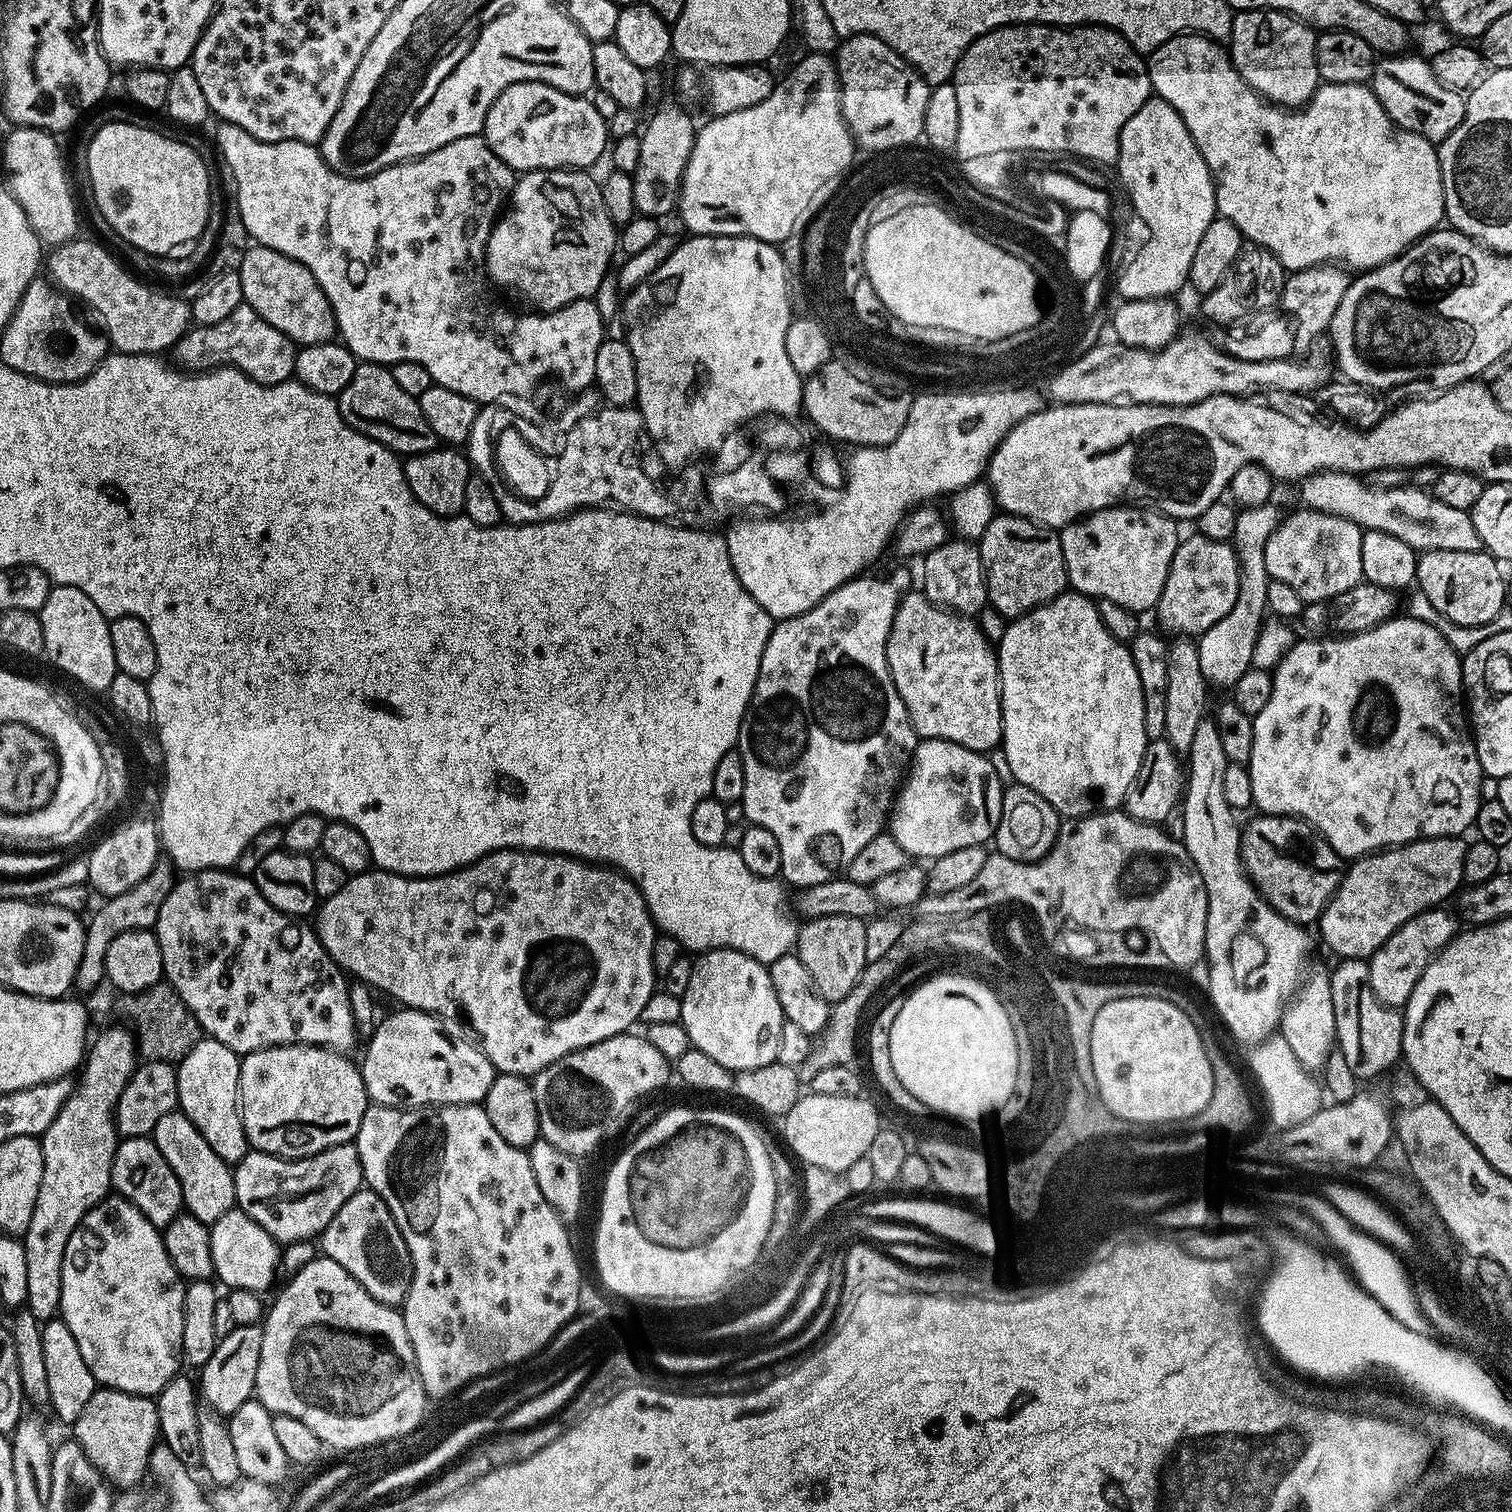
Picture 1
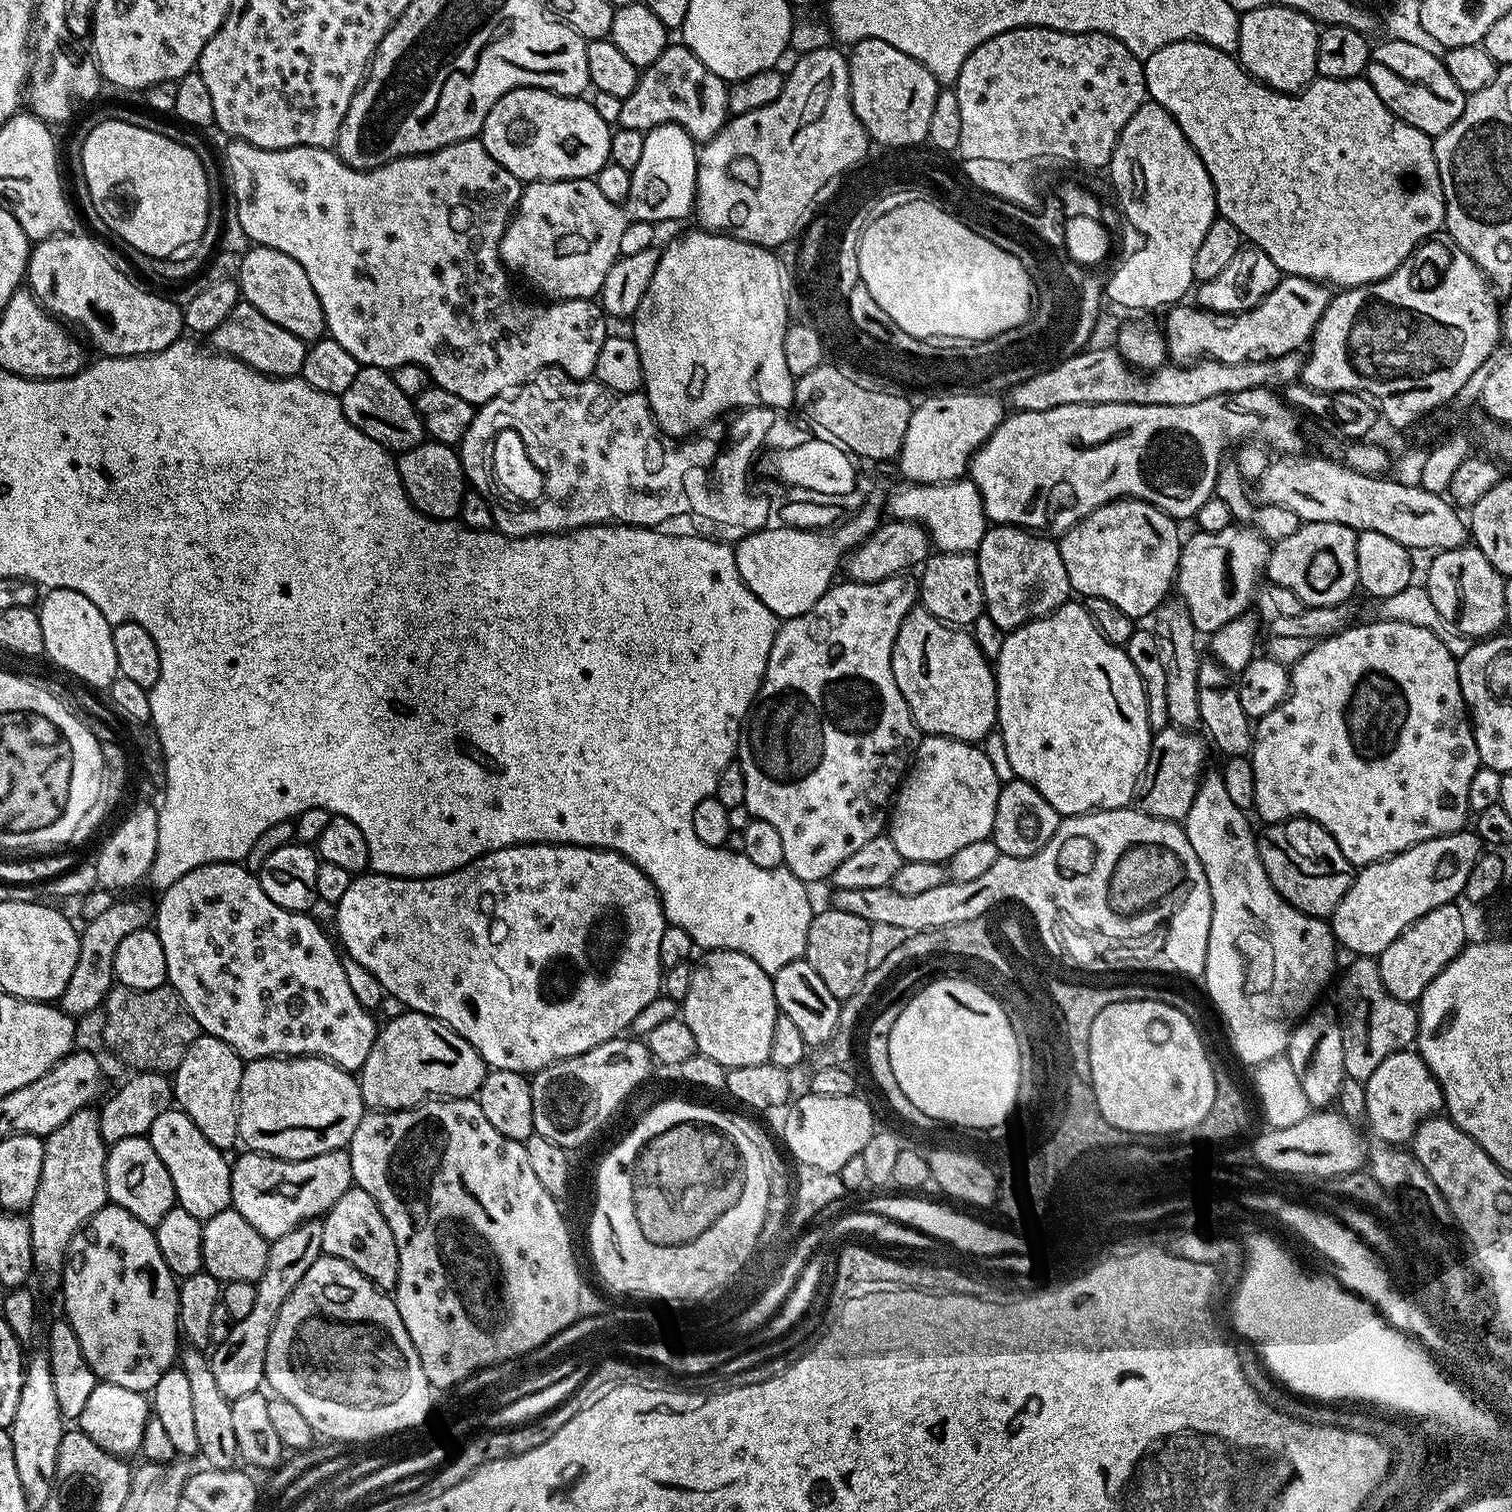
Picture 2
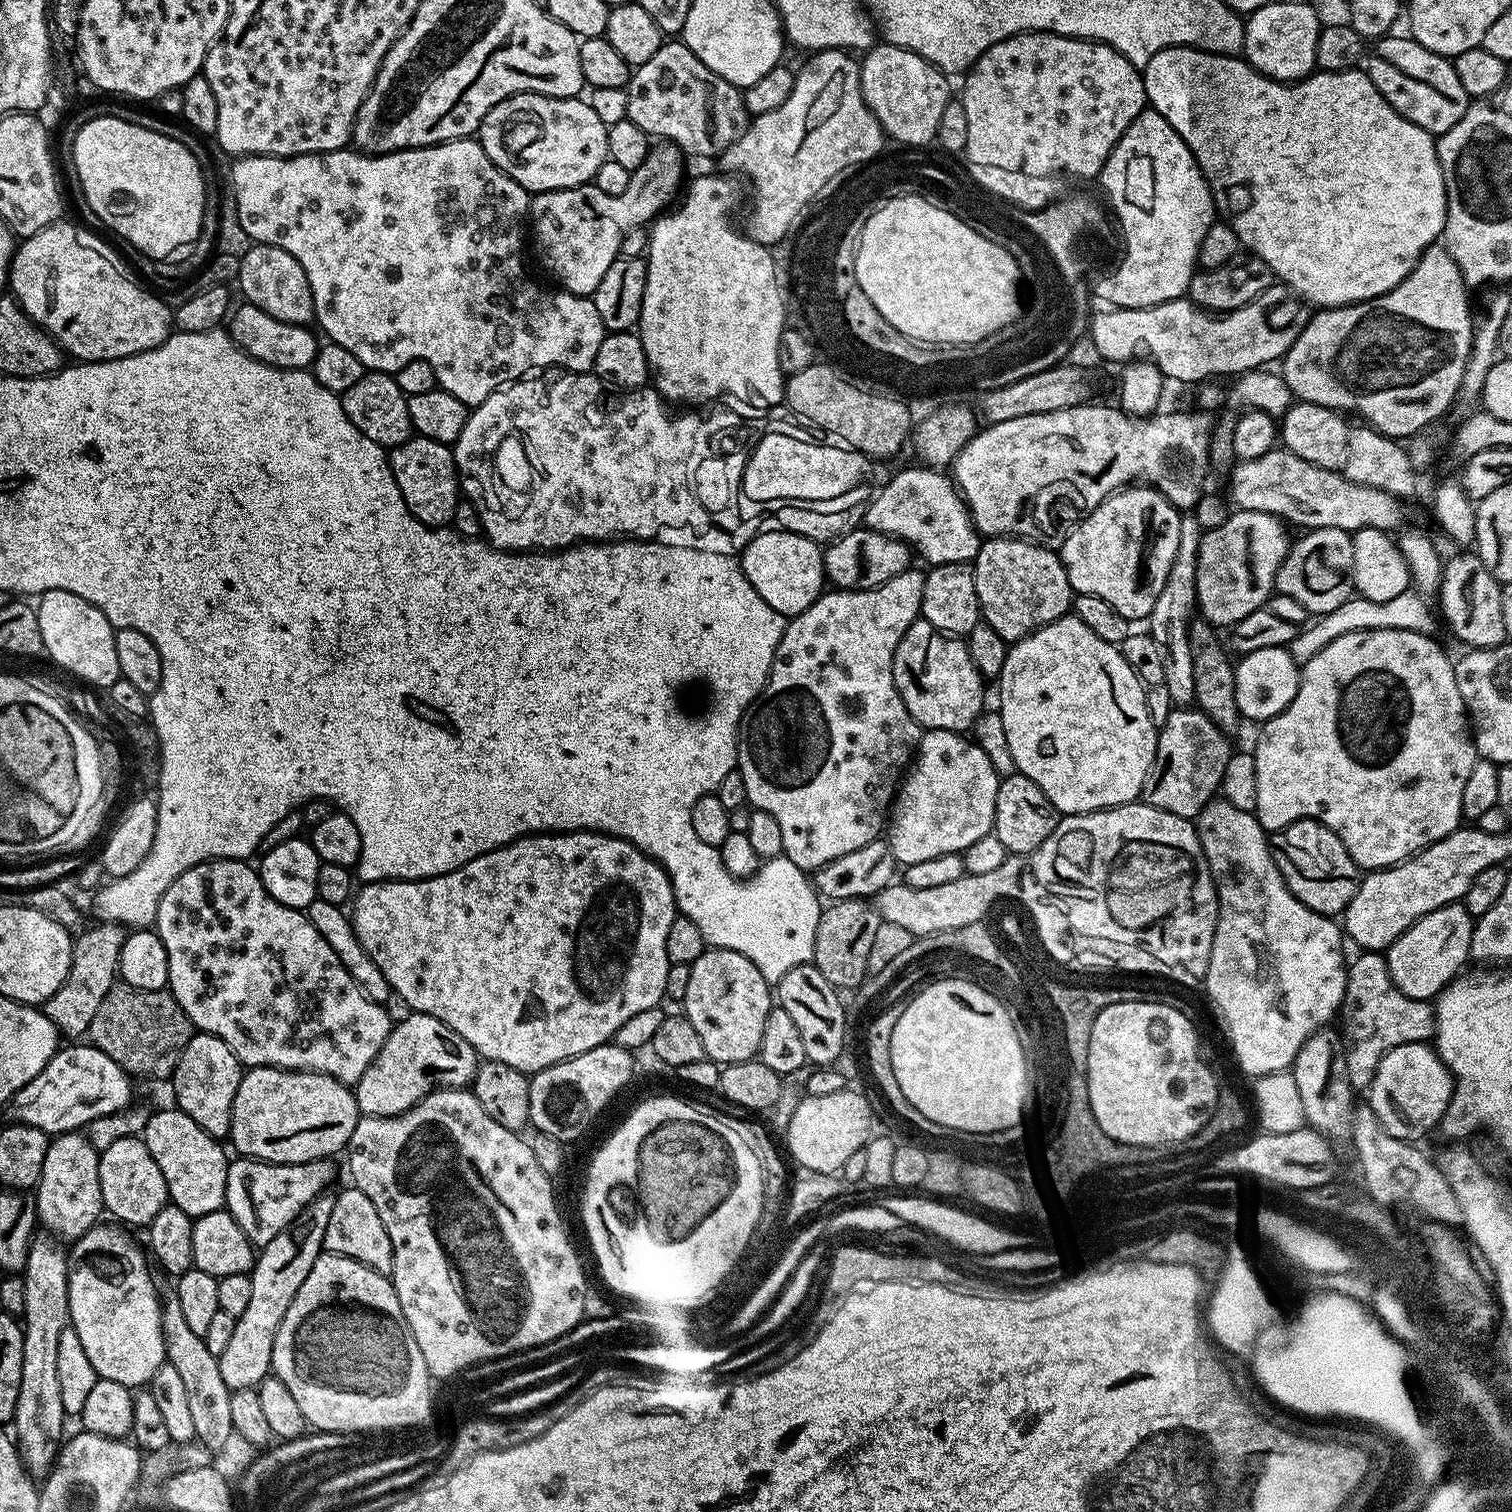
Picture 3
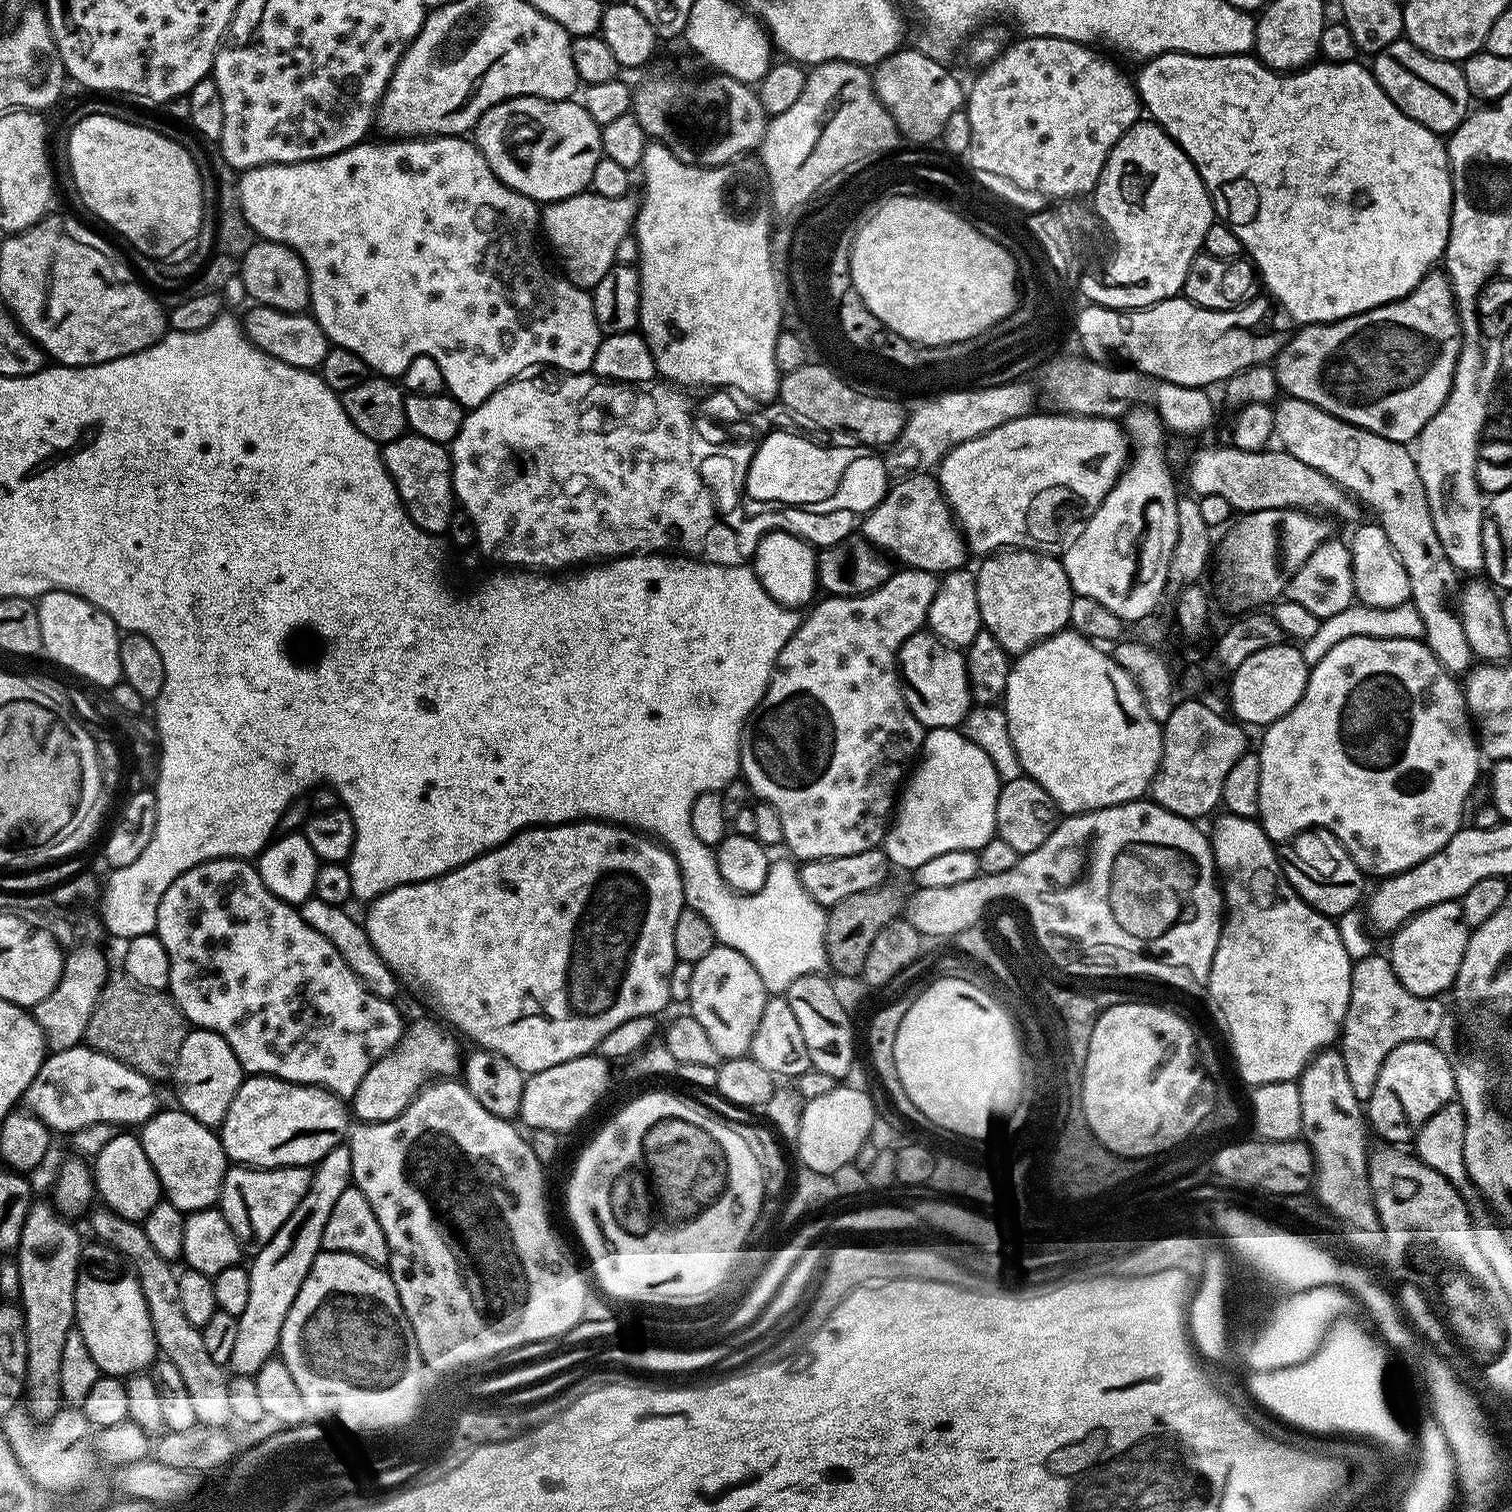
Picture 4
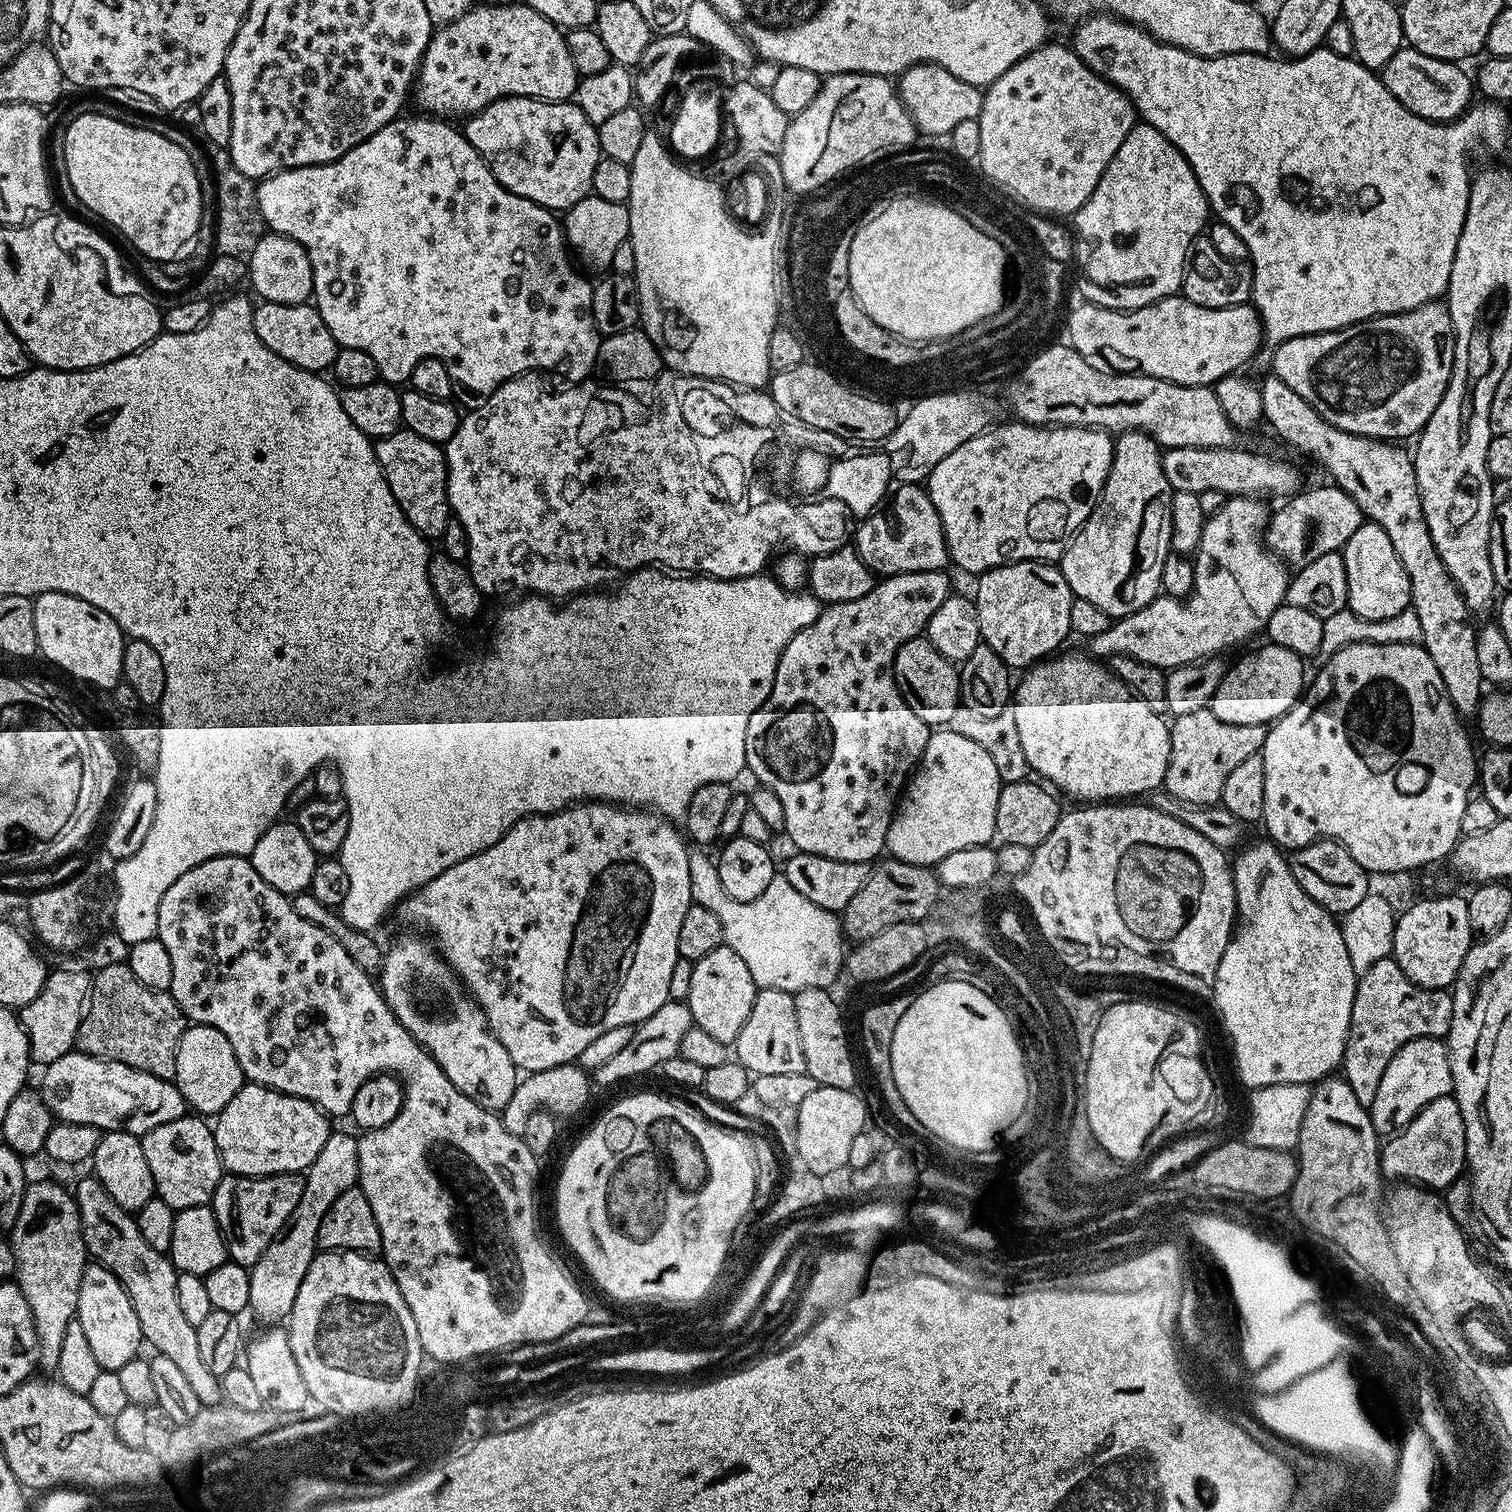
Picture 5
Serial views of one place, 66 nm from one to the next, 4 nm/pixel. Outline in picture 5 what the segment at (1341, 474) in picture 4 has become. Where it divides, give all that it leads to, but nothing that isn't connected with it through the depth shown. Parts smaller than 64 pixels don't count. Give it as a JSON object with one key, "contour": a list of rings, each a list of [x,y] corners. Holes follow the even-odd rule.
{"contour":[[[1268,374],[1265,380],[1259,381],[1262,394],[1263,423],[1269,424],[1286,443],[1308,456],[1313,456],[1326,471],[1332,475],[1331,483],[1342,489],[1364,511],[1371,523],[1382,526],[1386,534],[1390,534],[1390,543],[1394,545],[1394,554],[1398,554],[1398,562],[1406,570],[1406,578],[1410,578],[1410,607],[1418,614],[1418,623],[1422,625],[1422,646],[1434,658],[1434,666],[1438,666],[1438,674],[1442,674],[1442,682],[1446,686],[1446,694],[1461,717],[1475,717],[1482,699],[1482,681],[1478,670],[1478,646],[1476,645],[1477,625],[1472,625],[1473,617],[1468,611],[1468,603],[1462,593],[1457,592],[1456,583],[1450,578],[1446,566],[1442,566],[1442,558],[1438,558],[1438,550],[1434,546],[1434,538],[1430,538],[1430,526],[1426,526],[1426,514],[1422,514],[1422,498],[1418,494],[1418,478],[1413,457],[1396,442],[1371,440],[1369,436],[1350,434],[1346,430],[1338,430],[1330,422],[1326,422],[1302,398],[1302,394],[1294,394],[1286,382],[1282,382],[1274,374]]]}

